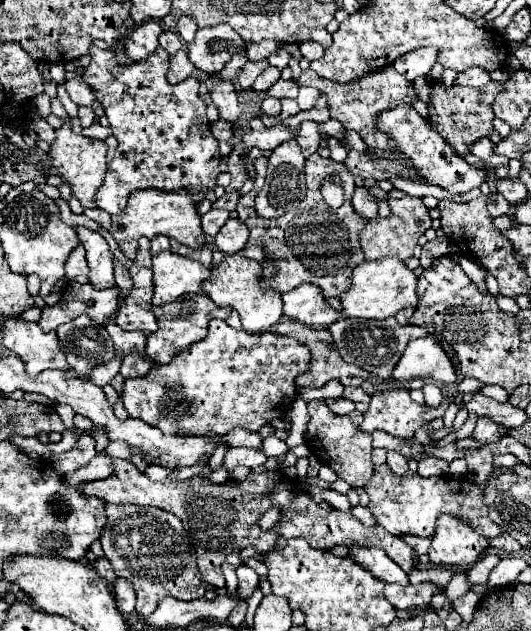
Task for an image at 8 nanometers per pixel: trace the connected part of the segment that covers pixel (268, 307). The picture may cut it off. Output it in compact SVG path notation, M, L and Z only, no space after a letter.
M226 255L224 261L218 265L218 269L212 269L210 281L206 281L204 293L216 303L216 305L230 305L240 313L242 329L248 333L266 333L272 331L274 325L282 321L282 299L280 293L274 289L262 289L262 265L258 261L246 259L242 255Z

